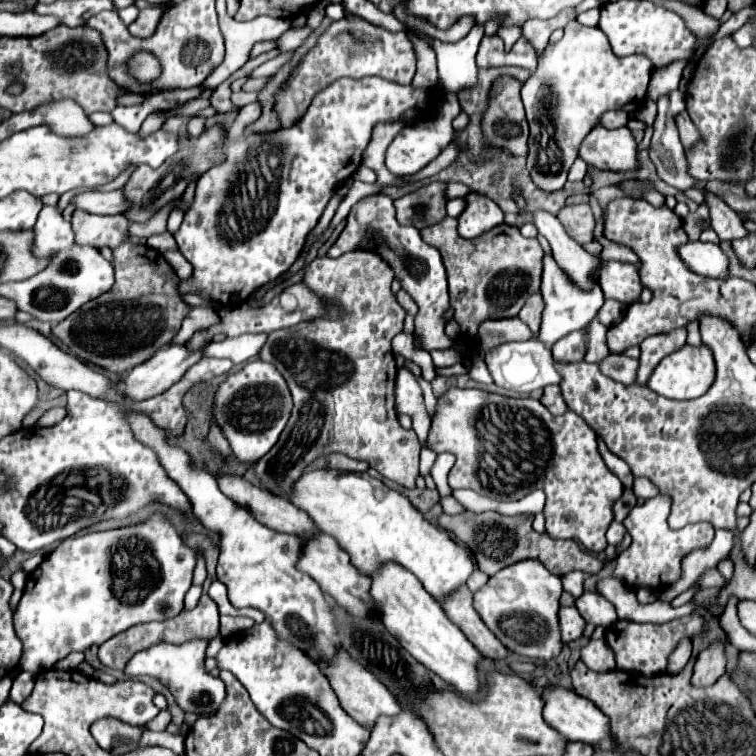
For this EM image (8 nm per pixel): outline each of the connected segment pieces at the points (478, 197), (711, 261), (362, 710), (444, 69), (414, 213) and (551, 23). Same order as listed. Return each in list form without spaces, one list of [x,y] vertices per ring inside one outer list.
[[[471,192],[465,198],[467,206],[459,216],[459,234],[463,238],[477,238],[504,223],[503,211],[487,196]]]
[[[701,240],[687,242],[679,248],[681,260],[697,274],[709,278],[729,276],[729,258],[719,244],[705,244]]]
[[[339,650],[339,654],[335,656],[335,662],[323,674],[329,678],[335,694],[337,694],[341,706],[347,710],[347,714],[351,714],[351,718],[357,720],[361,726],[365,726],[369,732],[375,730],[379,716],[397,716],[403,712],[403,708],[399,706],[395,696],[385,686],[381,686],[381,682],[377,682],[377,678],[373,678],[373,674],[369,674],[369,670],[365,670],[365,666],[355,662],[345,650]]]
[[[473,26],[471,32],[457,42],[433,40],[433,50],[437,54],[439,84],[453,94],[461,90],[471,90],[477,86],[477,64],[475,56],[483,38],[483,28]]]
[[[431,182],[419,190],[395,200],[395,206],[403,206],[403,222],[423,230],[429,224],[441,222],[447,216],[447,182]]]
[[[571,8],[571,10],[557,14],[551,20],[527,20],[527,24],[523,24],[523,38],[535,46],[537,58],[541,58],[551,32],[565,26],[569,20],[573,20],[573,16],[575,16],[575,10]]]

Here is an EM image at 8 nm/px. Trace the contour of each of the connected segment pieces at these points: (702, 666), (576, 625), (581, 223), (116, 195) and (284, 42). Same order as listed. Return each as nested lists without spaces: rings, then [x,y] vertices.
[[[715,642],[711,646],[707,646],[695,666],[693,666],[693,676],[691,676],[691,684],[697,688],[705,688],[711,686],[713,682],[717,682],[719,676],[725,674],[725,648],[723,642]]]
[[[565,606],[565,608],[559,608],[559,628],[561,628],[561,642],[567,644],[571,640],[581,638],[585,620],[575,606]]]
[[[589,202],[569,204],[557,214],[557,218],[573,240],[577,240],[579,244],[589,242],[589,232],[593,232],[593,226],[595,226],[595,218]]]
[[[89,190],[73,196],[71,204],[77,210],[85,210],[91,214],[119,214],[125,210],[125,198],[121,190],[113,192],[99,192],[99,190]]]
[[[304,27],[300,29],[289,29],[277,39],[277,48],[282,52],[288,52],[302,45],[311,34],[312,29]]]

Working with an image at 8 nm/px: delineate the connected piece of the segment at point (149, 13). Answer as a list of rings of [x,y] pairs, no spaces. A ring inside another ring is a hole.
[[[163,6],[139,10],[139,16],[137,16],[137,20],[129,26],[129,32],[131,32],[133,36],[139,36],[139,38],[149,38],[149,36],[155,32],[155,28],[159,26],[161,14],[165,14],[165,8],[163,8]]]

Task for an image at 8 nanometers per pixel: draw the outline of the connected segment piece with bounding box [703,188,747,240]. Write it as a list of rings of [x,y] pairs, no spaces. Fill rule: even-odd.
[[[703,188],[703,194],[705,194],[705,202],[703,204],[709,206],[711,228],[719,234],[719,238],[731,240],[731,238],[743,238],[743,236],[747,236],[747,230],[743,228],[743,222],[741,222],[739,214],[733,208],[729,208],[725,204],[725,200],[721,200],[719,196],[715,196],[707,188]]]

